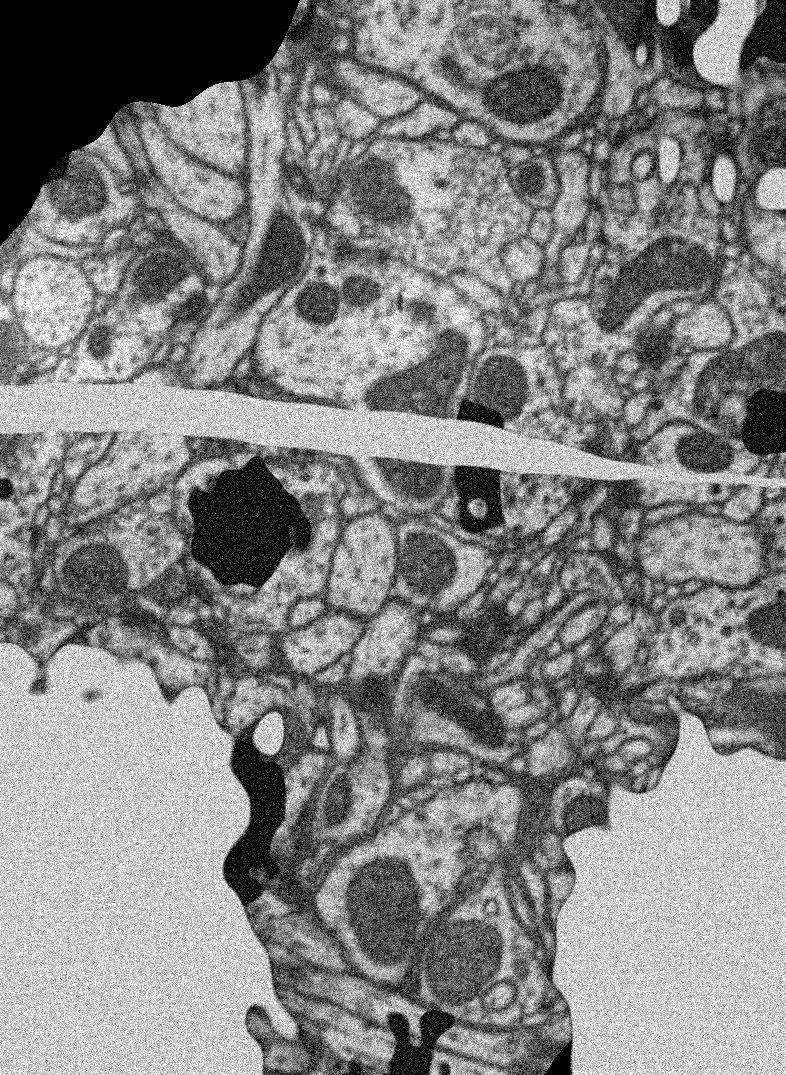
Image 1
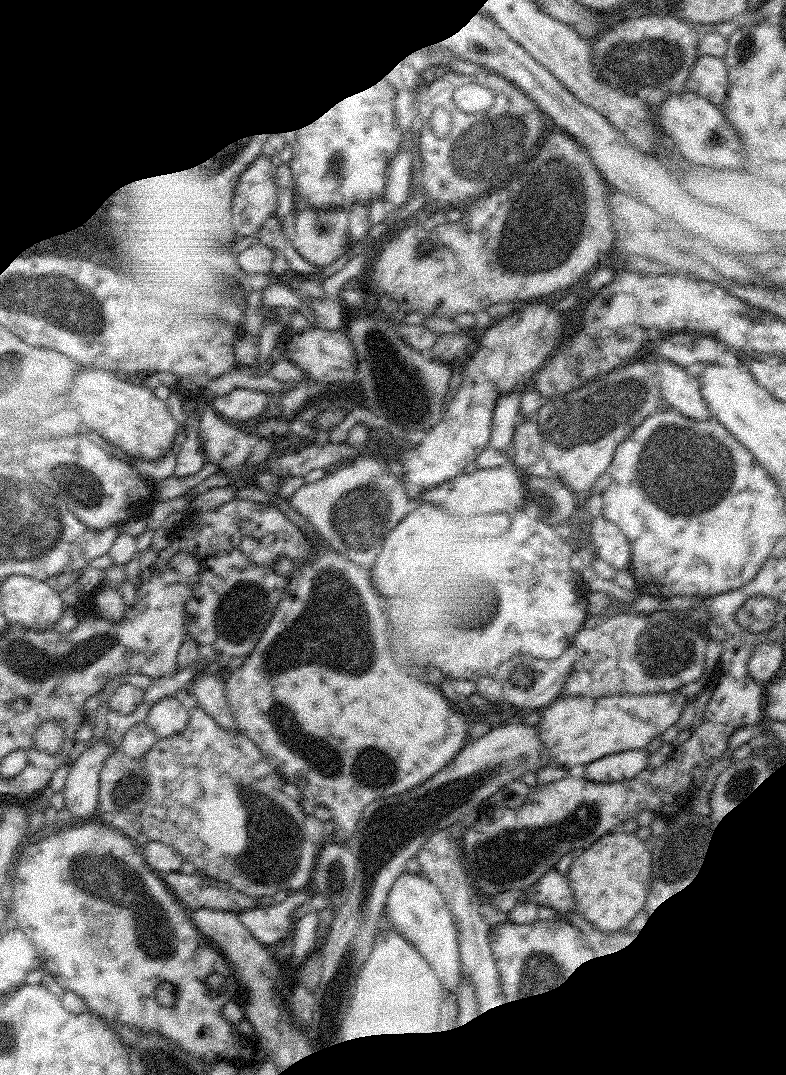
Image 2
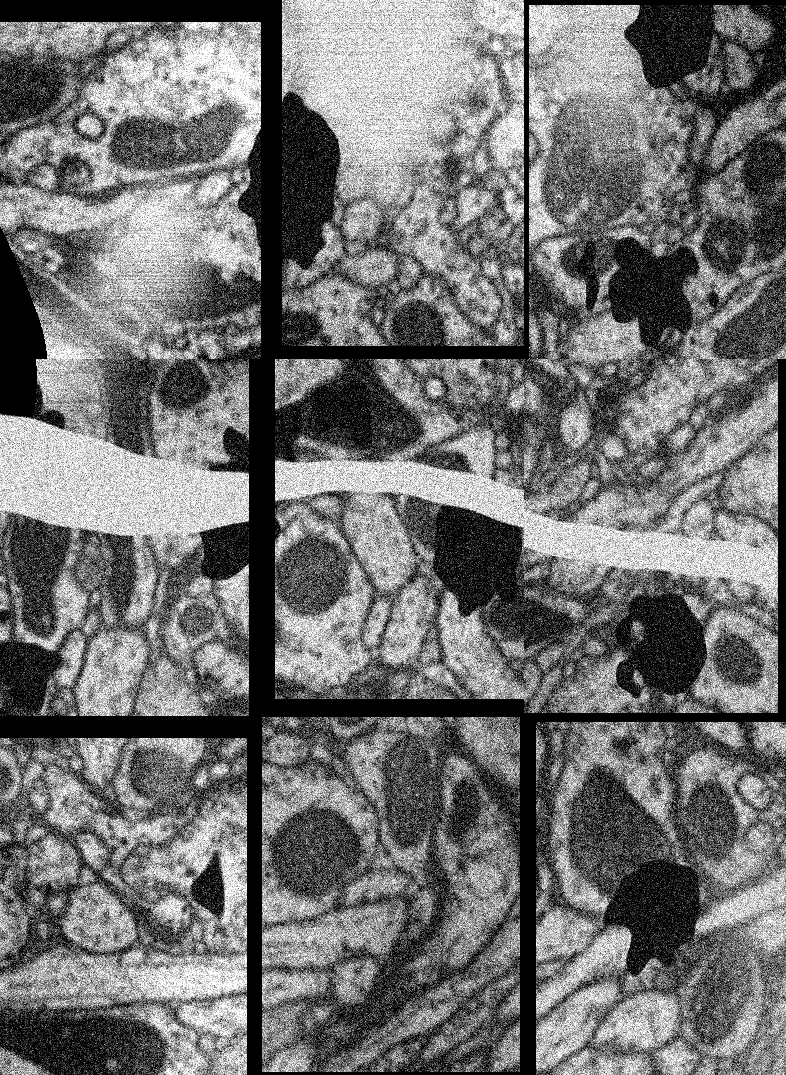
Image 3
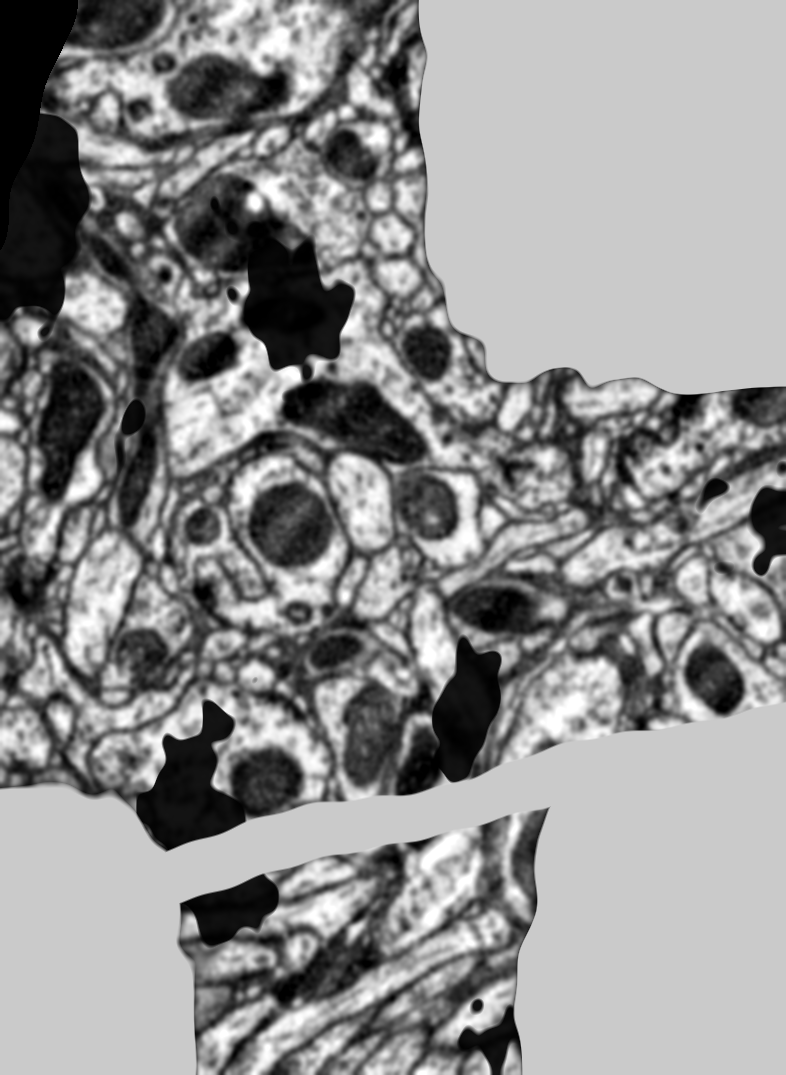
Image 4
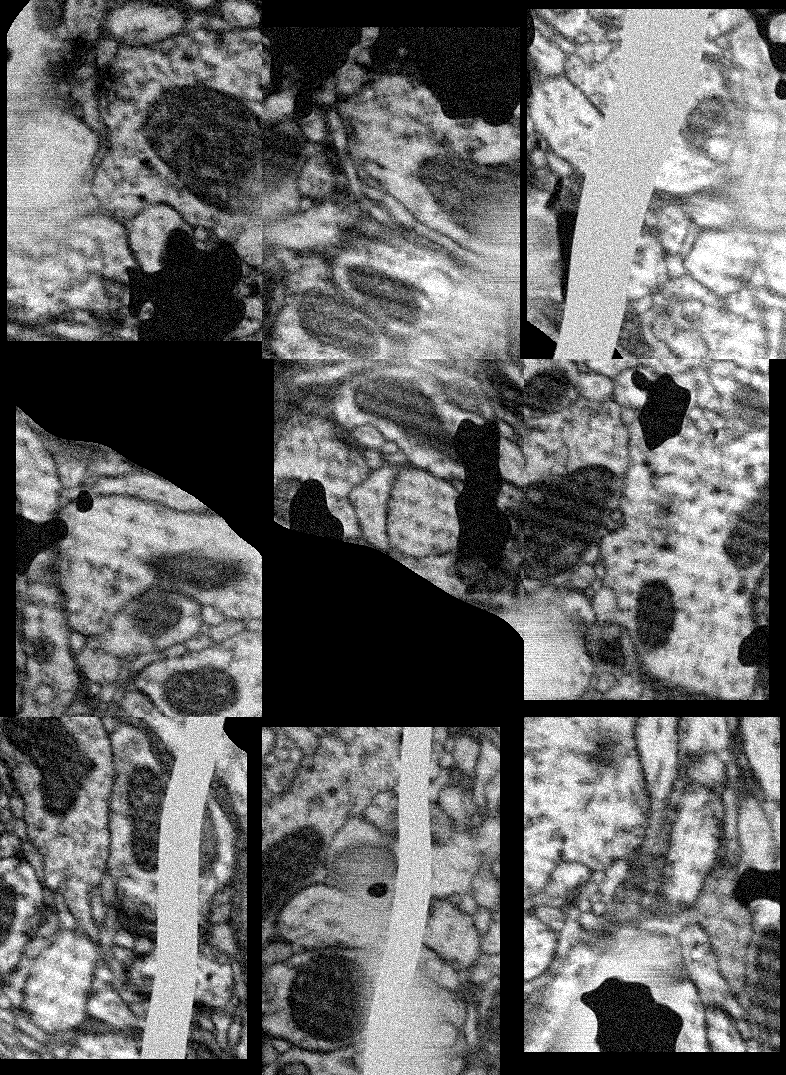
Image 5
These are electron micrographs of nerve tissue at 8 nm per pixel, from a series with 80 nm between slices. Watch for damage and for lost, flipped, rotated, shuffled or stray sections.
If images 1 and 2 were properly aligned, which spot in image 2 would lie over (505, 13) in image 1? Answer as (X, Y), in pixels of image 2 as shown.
(81, 956)

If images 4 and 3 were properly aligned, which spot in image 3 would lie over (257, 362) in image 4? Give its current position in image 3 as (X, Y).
(229, 393)

